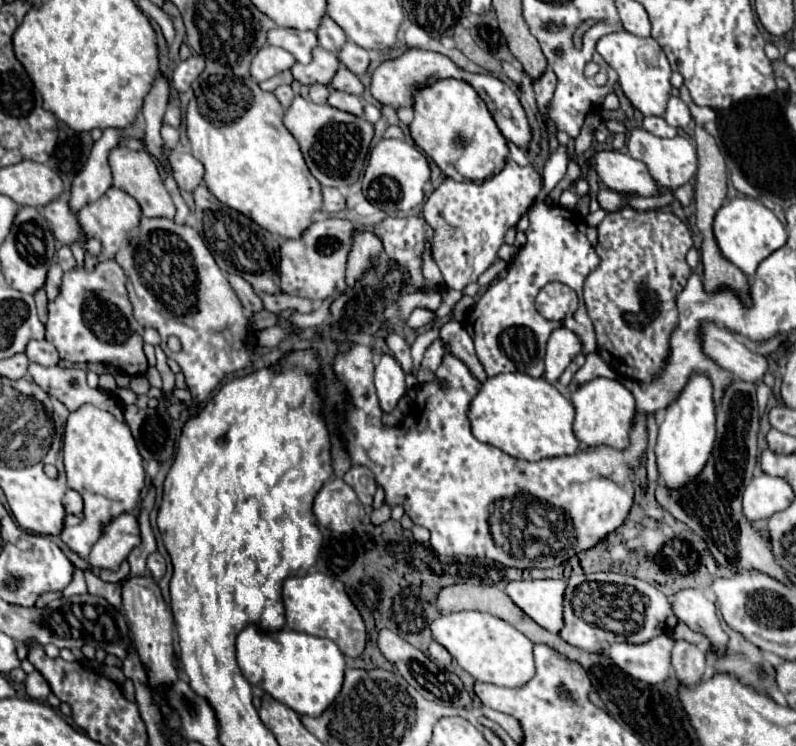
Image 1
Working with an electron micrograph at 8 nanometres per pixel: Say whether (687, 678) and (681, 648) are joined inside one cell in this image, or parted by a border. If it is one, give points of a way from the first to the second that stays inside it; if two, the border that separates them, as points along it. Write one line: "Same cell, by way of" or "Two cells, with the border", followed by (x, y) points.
Same cell, by way of (681, 672)

